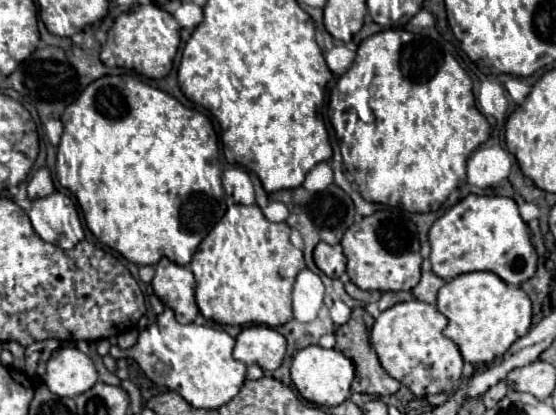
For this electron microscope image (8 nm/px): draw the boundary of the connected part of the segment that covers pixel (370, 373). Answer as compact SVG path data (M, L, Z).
M362 307L352 309L350 321L344 327L336 329L336 349L344 351L344 355L348 355L354 363L355 378L351 385L353 392L368 395L392 395L400 389L400 381L390 377L384 371L384 367L380 365L380 361L378 361L378 357L370 345L370 323L372 323L372 317Z

